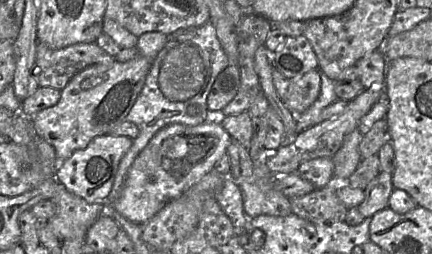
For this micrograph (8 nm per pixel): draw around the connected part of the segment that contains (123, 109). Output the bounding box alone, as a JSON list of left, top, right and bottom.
[31,32,168,162]

